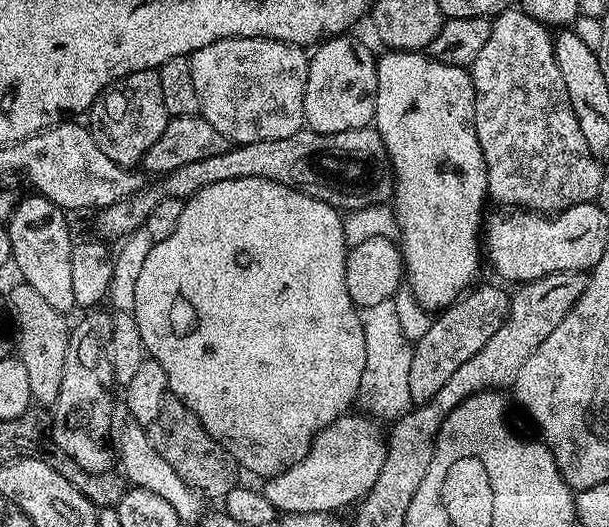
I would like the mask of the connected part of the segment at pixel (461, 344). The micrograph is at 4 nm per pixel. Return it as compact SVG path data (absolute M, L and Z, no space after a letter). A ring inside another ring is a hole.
M477 284L468 292L461 295L460 299L451 303L448 308L440 311L437 318L421 334L421 339L416 339L411 356L411 372L407 372L408 385L411 388L410 403L420 404L431 400L447 380L457 371L462 364L467 364L491 336L499 324L503 322L509 311L510 295L504 294L497 286L481 286Z

